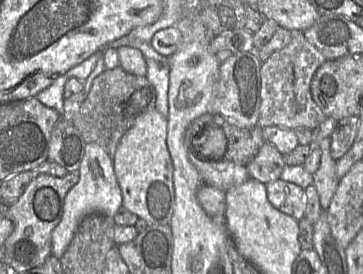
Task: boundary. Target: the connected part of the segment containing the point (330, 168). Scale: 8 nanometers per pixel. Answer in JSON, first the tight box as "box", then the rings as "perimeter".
{"box":[313,137,340,210],"perimeter":[[[326,137],[320,140],[319,147],[321,161],[313,174],[313,185],[318,192],[321,208],[326,210],[331,203],[340,179],[336,175],[336,160],[331,156],[330,138]]]}

